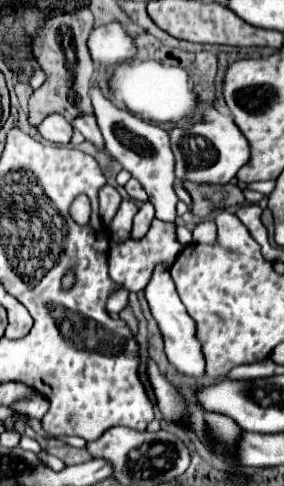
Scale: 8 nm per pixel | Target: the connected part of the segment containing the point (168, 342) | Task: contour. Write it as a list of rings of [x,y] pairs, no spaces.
[[[157,266],[155,274],[151,278],[151,284],[145,288],[145,298],[149,300],[151,312],[165,338],[165,354],[167,354],[171,366],[183,376],[205,376],[205,358],[203,358],[201,342],[197,340],[197,326],[177,296],[175,284],[169,276],[169,266]]]

